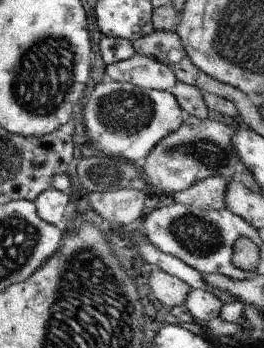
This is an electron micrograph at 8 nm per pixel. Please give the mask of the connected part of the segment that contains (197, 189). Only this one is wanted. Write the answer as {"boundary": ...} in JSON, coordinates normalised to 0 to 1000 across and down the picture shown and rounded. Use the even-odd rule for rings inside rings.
{"boundary":[[[799,506],[746,523],[716,543],[674,549],[655,572],[682,586],[754,598],[758,603],[841,603],[860,595],[852,563],[867,514]]]}

